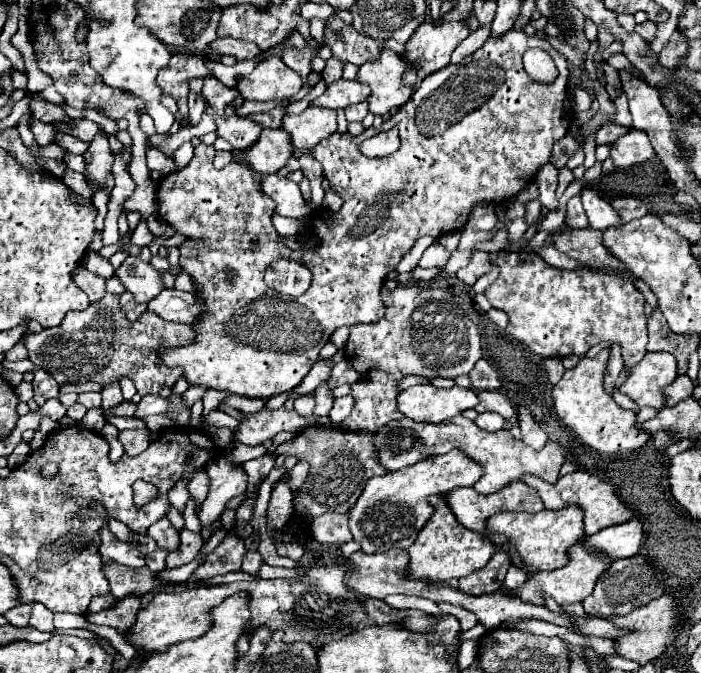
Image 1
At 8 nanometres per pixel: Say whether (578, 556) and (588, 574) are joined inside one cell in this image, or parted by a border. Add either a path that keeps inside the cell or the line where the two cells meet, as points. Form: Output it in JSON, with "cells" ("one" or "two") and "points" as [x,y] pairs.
{"cells":"one","points":[[587,562]]}

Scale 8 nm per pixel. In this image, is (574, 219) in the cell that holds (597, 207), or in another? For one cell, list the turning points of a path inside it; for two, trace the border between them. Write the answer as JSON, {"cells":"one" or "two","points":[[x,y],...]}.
{"cells":"two","points":[[580,193],[580,197],[586,215],[588,216],[589,227]]}

